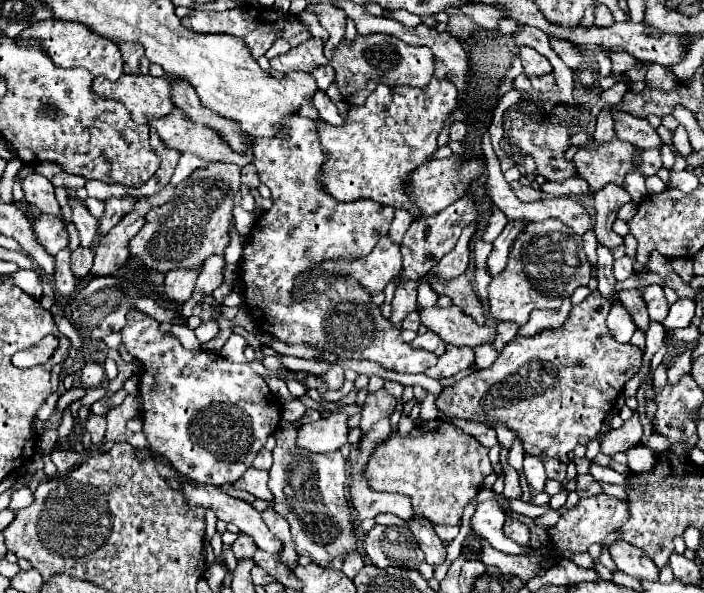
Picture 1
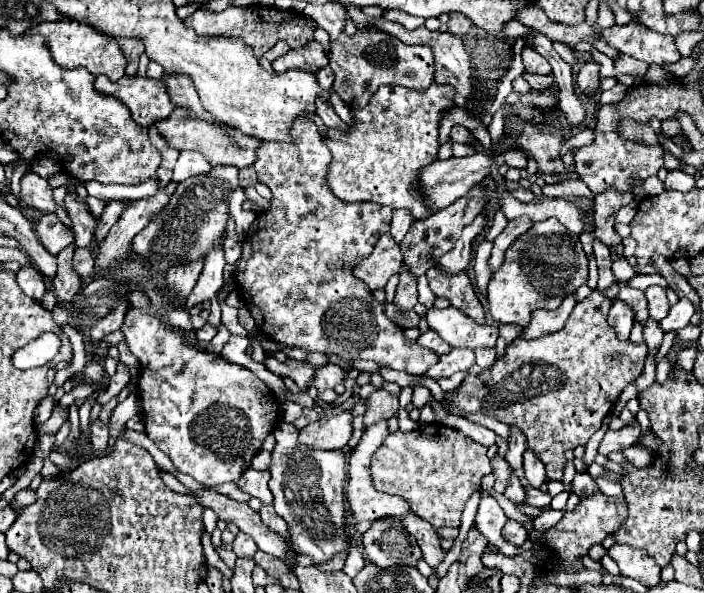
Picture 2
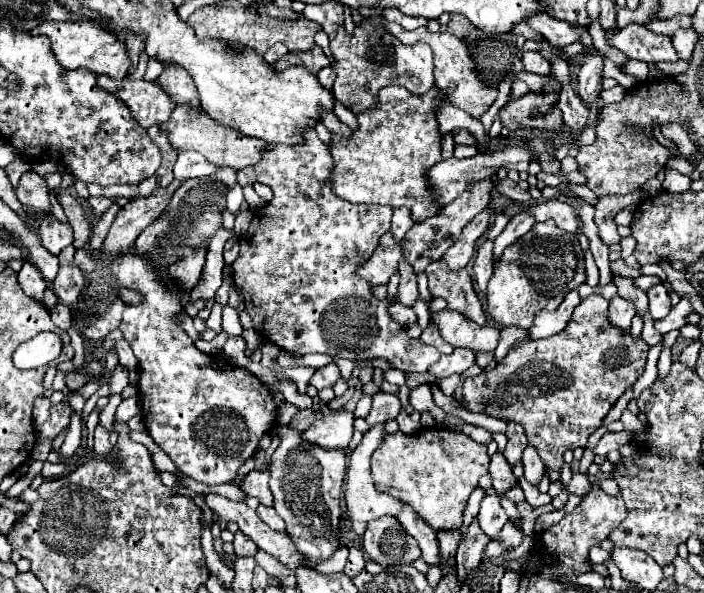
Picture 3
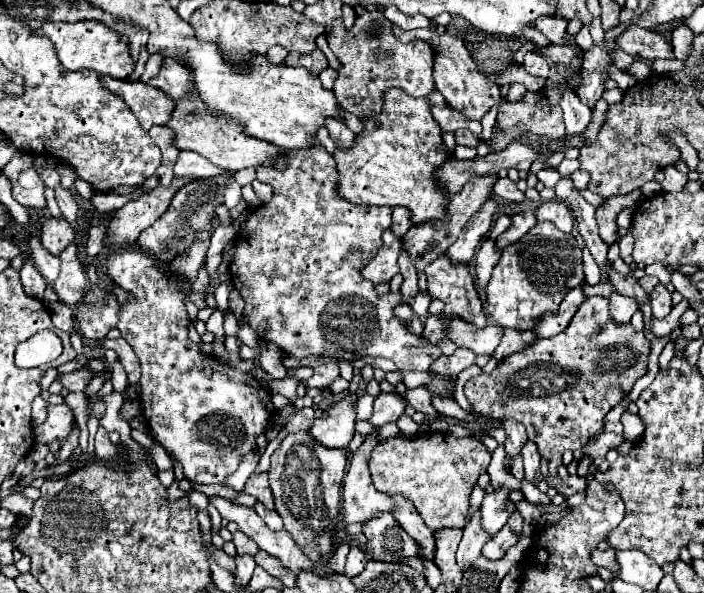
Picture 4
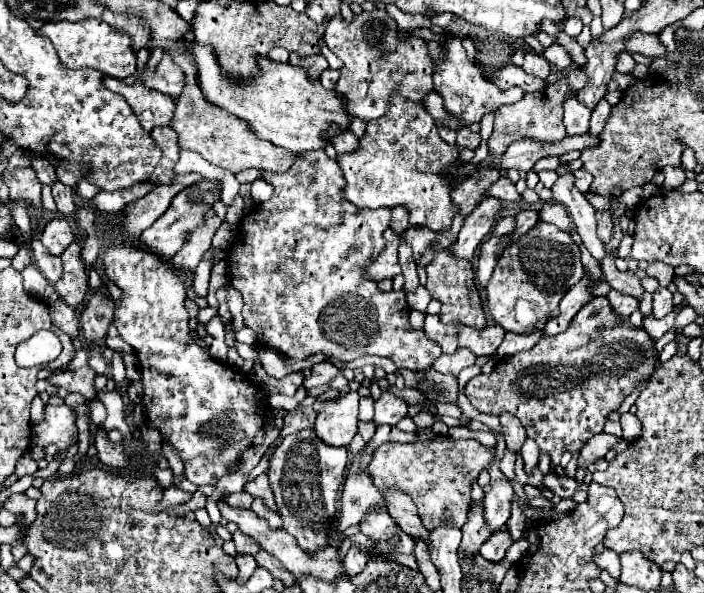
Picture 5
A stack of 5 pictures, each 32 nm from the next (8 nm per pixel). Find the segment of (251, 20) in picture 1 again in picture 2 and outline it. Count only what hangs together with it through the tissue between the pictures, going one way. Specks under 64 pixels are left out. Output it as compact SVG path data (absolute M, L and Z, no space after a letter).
M228 6L226 10L212 12L206 8L196 10L192 16L184 20L198 36L228 36L228 38L240 38L244 44L248 44L256 54L264 54L270 50L278 40L284 40L292 50L304 48L308 42L312 42L312 34L316 30L314 22L308 22L302 18L302 14L296 14L292 10L278 10L276 6Z

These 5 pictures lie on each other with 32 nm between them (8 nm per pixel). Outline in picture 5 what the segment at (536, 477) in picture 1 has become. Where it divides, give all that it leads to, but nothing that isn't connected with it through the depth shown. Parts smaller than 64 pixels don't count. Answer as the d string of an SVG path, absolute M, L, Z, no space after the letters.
M526 438L524 446L522 446L522 450L520 450L520 456L522 456L522 460L524 460L524 470L526 470L528 476L532 474L532 470L534 470L536 464L538 464L538 454L540 454L538 444L536 444L534 440Z

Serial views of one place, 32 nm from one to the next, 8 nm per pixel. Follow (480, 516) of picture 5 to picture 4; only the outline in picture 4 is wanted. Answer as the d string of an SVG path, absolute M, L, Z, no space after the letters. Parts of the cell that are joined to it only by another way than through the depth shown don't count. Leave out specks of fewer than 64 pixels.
M474 512L470 516L470 520L466 522L466 526L462 528L464 536L462 536L462 542L460 542L460 548L458 548L458 556L462 556L460 558L462 570L466 570L466 566L474 564L474 560L480 556L482 546L490 540L490 534L482 528L480 520L482 520L480 512Z

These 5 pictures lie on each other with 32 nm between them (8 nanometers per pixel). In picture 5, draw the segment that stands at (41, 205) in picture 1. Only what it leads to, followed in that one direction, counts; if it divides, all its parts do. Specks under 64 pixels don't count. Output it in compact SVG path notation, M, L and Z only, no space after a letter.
M20 168L14 172L4 172L2 180L8 186L10 198L32 204L32 206L40 206L42 184L38 182L36 172L32 168Z

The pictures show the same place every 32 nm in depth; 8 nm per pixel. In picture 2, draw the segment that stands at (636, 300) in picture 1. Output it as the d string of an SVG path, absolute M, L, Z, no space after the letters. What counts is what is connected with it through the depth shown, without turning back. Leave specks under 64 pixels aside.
M618 282L618 288L620 288L618 298L622 298L626 304L630 304L634 314L636 314L636 320L640 320L644 324L648 318L648 300L646 300L644 292L630 288L628 282Z

